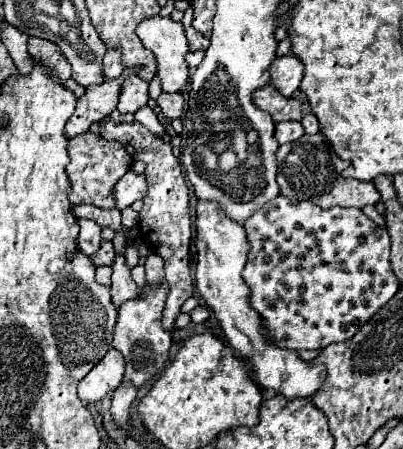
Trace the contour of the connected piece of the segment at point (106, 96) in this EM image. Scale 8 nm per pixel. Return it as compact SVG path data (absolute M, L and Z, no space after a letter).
M127 67L119 79L105 81L97 87L87 87L85 95L77 99L75 113L65 127L67 139L73 139L77 135L87 133L93 123L99 123L101 119L111 115L111 111L117 107L117 97L119 97L119 89L121 89L123 79L129 75L135 75L135 73L137 73L137 69Z

